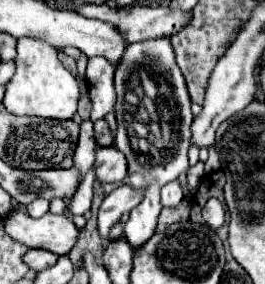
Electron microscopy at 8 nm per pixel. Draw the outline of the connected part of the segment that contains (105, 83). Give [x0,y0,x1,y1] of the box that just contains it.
[87,57,115,123]

